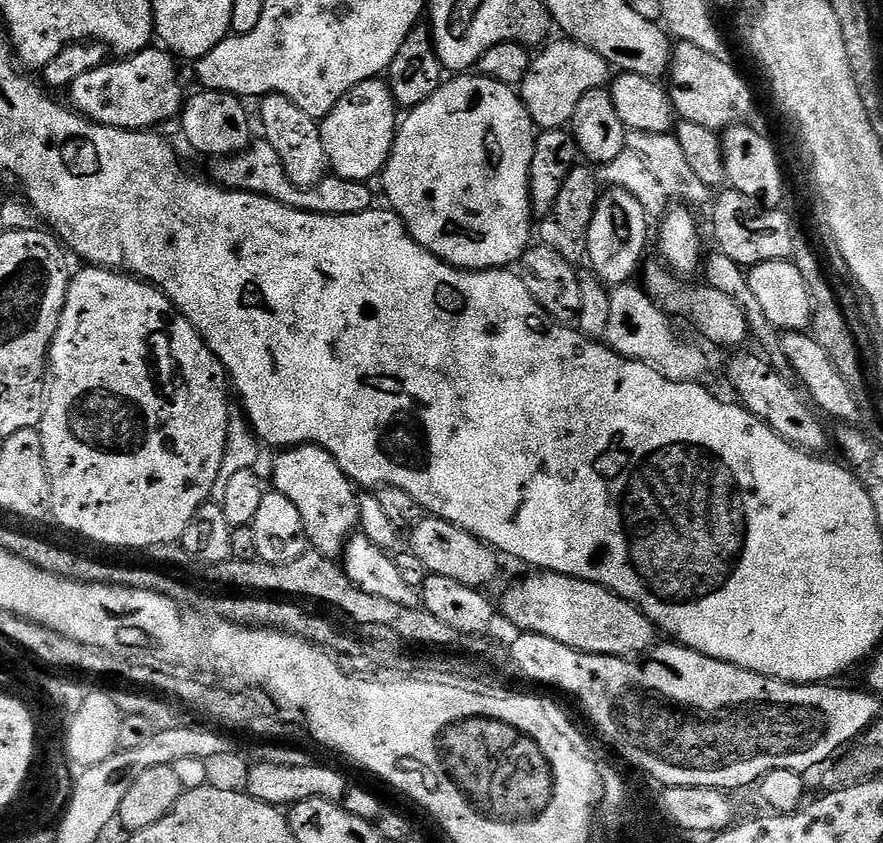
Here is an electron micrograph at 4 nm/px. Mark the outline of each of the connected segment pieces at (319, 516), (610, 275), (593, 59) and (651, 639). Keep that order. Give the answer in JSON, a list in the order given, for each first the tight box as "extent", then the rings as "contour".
[{"extent":[270,444,360,560],"contour":[[[299,444],[279,453],[272,468],[270,484],[281,492],[302,514],[309,545],[326,558],[336,560],[343,557],[348,541],[360,527],[357,489],[338,462],[324,448],[316,444]]]},{"extent":[586,187,650,284],"contour":[[[605,187],[601,191],[594,218],[590,222],[586,257],[587,263],[592,263],[591,271],[601,284],[626,284],[635,277],[632,276],[635,272],[637,275],[641,271],[645,259],[644,247],[648,244],[648,223],[650,217],[634,194],[620,187]]]},{"extent":[518,39,610,130],"contour":[[[559,39],[545,43],[537,51],[541,52],[535,53],[526,78],[518,86],[520,101],[526,106],[532,123],[540,130],[567,129],[574,118],[574,110],[578,110],[578,102],[582,102],[590,90],[605,87],[610,80],[610,65],[606,58],[594,54],[594,50],[582,46],[577,40]]]},{"extent":[498,571,658,658],"contour":[[[541,571],[532,575],[536,576],[528,576],[521,584],[508,589],[500,604],[498,600],[499,611],[501,608],[505,618],[514,627],[520,628],[516,630],[521,633],[537,632],[539,636],[554,638],[554,642],[562,642],[562,646],[570,646],[574,650],[589,652],[595,656],[636,658],[639,657],[639,652],[647,653],[657,643],[658,629],[650,622],[650,618],[646,618],[646,614],[642,614],[642,610],[634,607],[630,601],[614,595],[609,588],[573,576],[560,576],[556,572]]]}]

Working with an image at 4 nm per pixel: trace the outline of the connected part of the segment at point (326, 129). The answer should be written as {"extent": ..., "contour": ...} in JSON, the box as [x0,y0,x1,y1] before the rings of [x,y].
{"extent":[319,79,398,182],"contour":[[[383,79],[367,80],[344,95],[344,99],[319,121],[322,146],[326,146],[328,167],[347,180],[372,182],[388,164],[392,143],[396,141],[398,105]]]}

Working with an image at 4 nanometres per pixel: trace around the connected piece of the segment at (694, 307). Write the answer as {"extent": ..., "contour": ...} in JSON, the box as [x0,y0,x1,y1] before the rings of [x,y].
{"extent":[642,259,749,344],"contour":[[[659,259],[650,260],[642,268],[642,289],[644,295],[668,313],[669,317],[681,316],[682,319],[689,320],[712,344],[740,344],[744,339],[749,339],[749,324],[746,314],[738,308],[738,302],[712,288],[707,282],[687,284],[684,281],[687,279],[669,270]]]}

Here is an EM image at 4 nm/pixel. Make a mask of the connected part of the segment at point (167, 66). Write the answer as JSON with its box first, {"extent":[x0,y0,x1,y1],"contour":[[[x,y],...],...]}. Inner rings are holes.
{"extent":[66,46,186,132],"contour":[[[149,46],[133,56],[126,56],[112,62],[105,62],[80,78],[66,89],[67,103],[81,116],[86,116],[96,124],[104,124],[107,128],[126,128],[130,132],[152,130],[155,124],[164,124],[167,120],[175,121],[184,111],[186,91],[180,81],[180,72],[176,69],[177,57],[160,46]]]}

